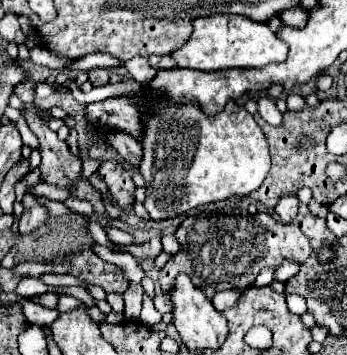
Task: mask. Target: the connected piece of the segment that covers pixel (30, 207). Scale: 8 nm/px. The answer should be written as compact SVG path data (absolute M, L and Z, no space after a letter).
M28 186L26 188L26 194L24 194L24 214L18 222L18 228L20 228L20 234L30 234L34 228L38 228L40 224L44 224L48 220L48 208L44 208L42 204L38 204L38 196L32 194L32 188L34 186Z

